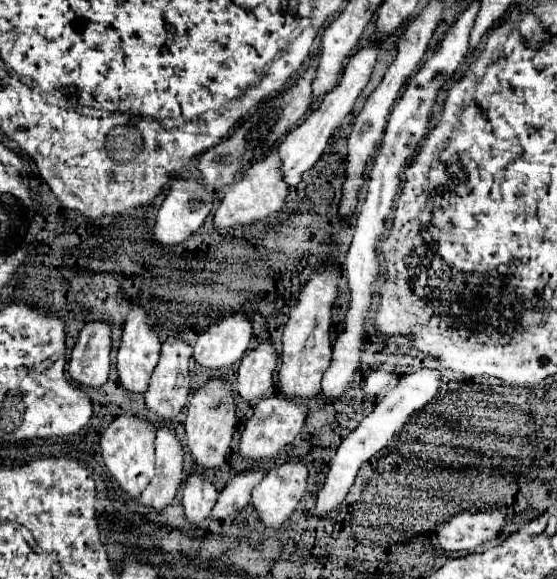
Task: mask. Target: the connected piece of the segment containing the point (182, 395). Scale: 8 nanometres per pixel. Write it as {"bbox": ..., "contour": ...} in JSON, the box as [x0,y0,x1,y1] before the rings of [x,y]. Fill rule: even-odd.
{"bbox":[145,336,193,420],"contour":[[[169,336],[161,344],[159,362],[157,362],[151,382],[145,390],[145,404],[147,404],[149,412],[155,412],[163,420],[173,420],[183,410],[183,406],[189,400],[189,360],[191,360],[191,356],[193,356],[191,346],[185,340],[181,340],[179,336]]]}

